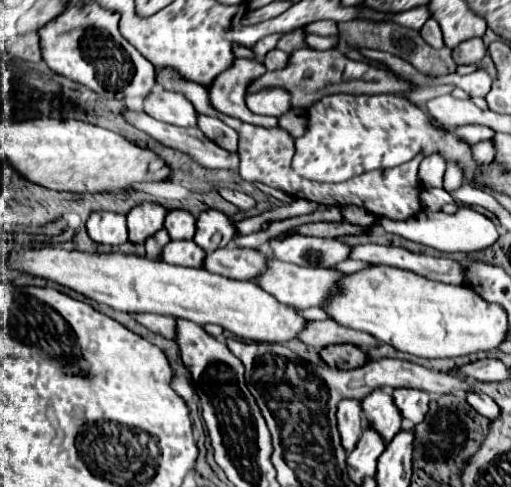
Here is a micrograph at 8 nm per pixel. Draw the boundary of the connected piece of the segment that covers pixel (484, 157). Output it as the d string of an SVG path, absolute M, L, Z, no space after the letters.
M488 140L488 142L480 142L480 144L474 144L472 146L472 154L474 154L474 160L478 164L490 164L494 160L494 142Z

